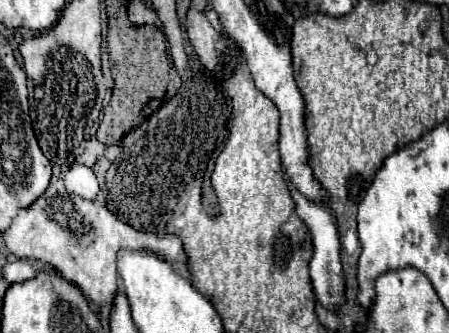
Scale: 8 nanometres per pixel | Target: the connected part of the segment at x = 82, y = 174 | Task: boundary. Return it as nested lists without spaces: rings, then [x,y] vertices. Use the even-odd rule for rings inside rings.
[[[88,166],[70,168],[70,172],[64,178],[64,184],[66,184],[66,190],[70,194],[76,194],[76,196],[86,198],[86,200],[94,200],[100,192],[98,180],[96,180],[92,168],[88,168]]]

